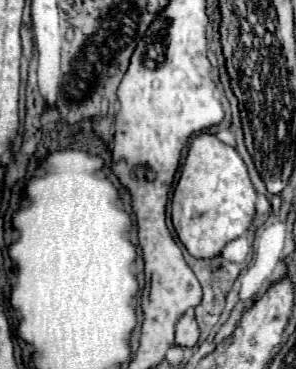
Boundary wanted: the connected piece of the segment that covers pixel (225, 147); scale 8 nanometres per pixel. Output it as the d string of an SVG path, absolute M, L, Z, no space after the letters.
M197 134L191 140L171 200L173 226L187 252L195 258L213 258L221 254L227 242L247 232L255 216L255 202L257 192L237 150L213 134Z

